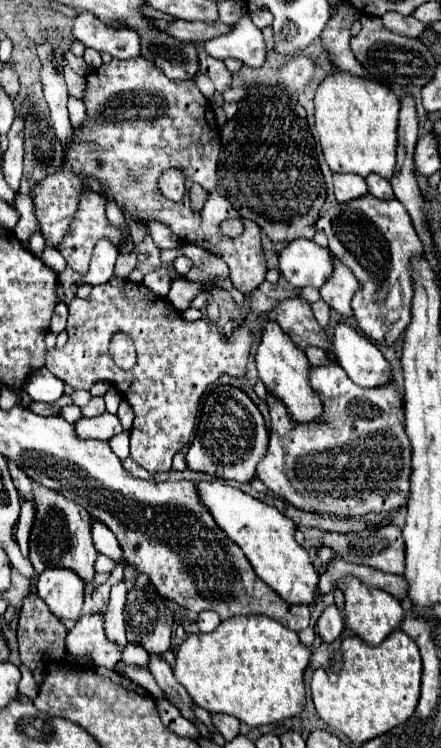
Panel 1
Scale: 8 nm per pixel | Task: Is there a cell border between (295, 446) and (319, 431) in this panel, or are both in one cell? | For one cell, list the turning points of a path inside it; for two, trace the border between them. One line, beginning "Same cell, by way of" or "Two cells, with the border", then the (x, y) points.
Same cell, by way of (311, 444)

